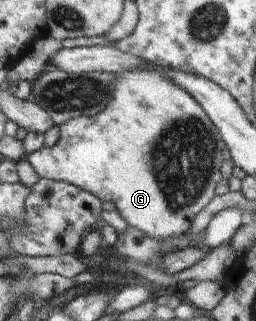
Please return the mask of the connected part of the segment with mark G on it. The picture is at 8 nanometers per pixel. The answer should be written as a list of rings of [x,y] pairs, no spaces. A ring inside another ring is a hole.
[[[149,65],[115,74],[111,100],[101,112],[70,118],[59,125],[60,136],[55,146],[45,146],[25,159],[40,179],[74,184],[101,200],[111,200],[128,226],[135,226],[151,238],[169,240],[185,234],[193,219],[216,195],[226,144],[197,100]]]

